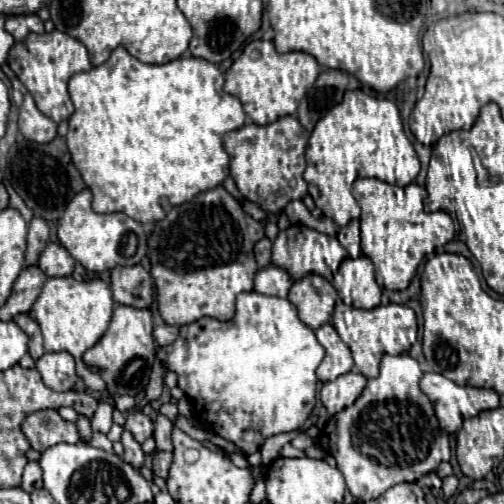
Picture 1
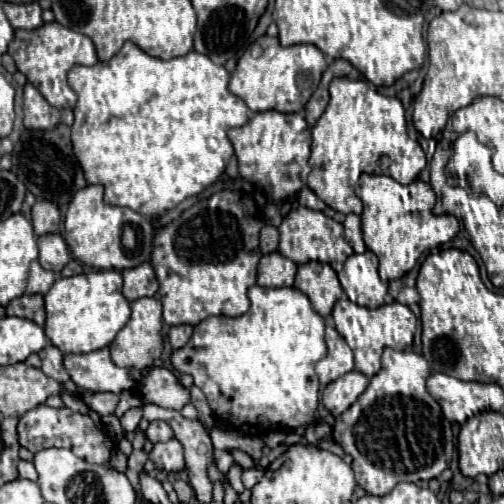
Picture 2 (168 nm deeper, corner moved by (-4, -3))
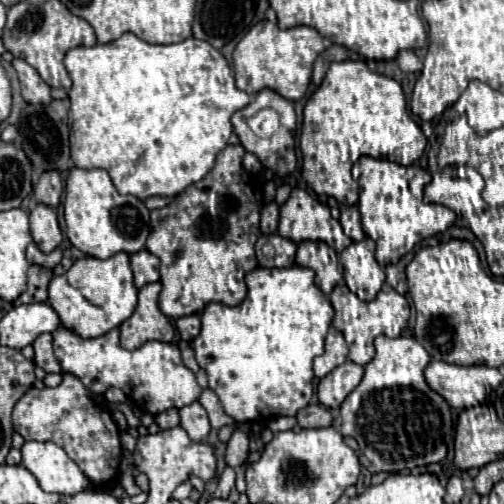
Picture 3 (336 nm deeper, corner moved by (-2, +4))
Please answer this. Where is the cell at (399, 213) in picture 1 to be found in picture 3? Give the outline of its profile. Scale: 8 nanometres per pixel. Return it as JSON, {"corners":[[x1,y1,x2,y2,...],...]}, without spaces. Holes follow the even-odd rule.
{"corners":[[360,157,356,163,360,165,354,164,352,177,360,185,358,211,362,215,364,233,376,243,376,261,380,267,398,263,398,259,412,251,416,243,446,231,454,223,454,211,422,201,424,187,432,181,428,171,422,171,418,165,402,167,398,163,372,157]]}

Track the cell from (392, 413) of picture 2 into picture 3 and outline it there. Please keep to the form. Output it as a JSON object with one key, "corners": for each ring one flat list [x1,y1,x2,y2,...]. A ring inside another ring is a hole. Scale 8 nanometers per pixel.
{"corners":[[382,335,376,337,374,345,376,357,364,367,360,385,344,399,340,415,334,419,336,431,358,441,370,461,372,475,440,463,454,441,454,427,448,403,424,381,430,355,414,337,390,339]]}

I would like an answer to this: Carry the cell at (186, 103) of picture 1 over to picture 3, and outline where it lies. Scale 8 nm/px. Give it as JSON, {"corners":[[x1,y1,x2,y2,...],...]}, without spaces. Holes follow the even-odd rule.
{"corners":[[124,33,120,39,108,45,70,49,70,53,64,57,64,65,72,79,72,89,68,91,68,97,70,97,70,155,72,155,74,165,80,169,106,169,118,193,134,195,142,201,154,195,174,197,182,193,188,185,200,181,214,167,216,155,228,145,228,139,232,135,232,125,230,125,232,113,236,113,238,109,244,109,250,103,250,95,236,89,232,71,228,67,228,61,222,57,222,53,216,51,210,43,198,41,194,37,188,37,174,45,152,45,152,43,138,39,134,33]]}

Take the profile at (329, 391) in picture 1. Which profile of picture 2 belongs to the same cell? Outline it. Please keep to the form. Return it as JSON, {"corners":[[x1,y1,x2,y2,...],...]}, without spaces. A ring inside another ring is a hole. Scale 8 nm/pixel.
{"corners":[[348,372,338,380,330,382,322,392,322,404,332,416,340,416,346,408,350,408,356,398,366,390,368,378,362,372]]}

